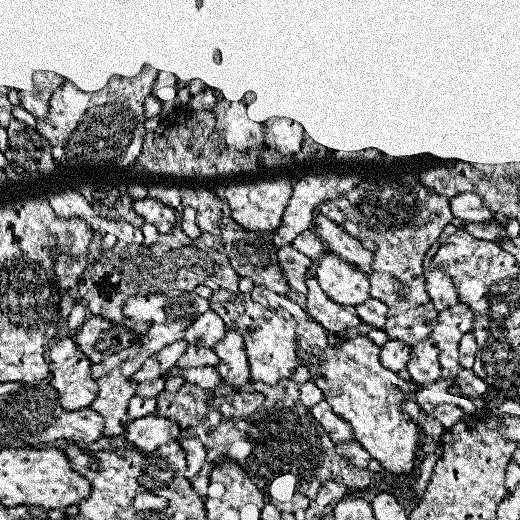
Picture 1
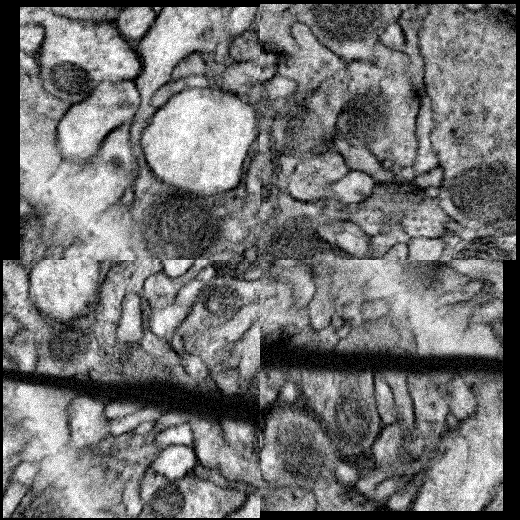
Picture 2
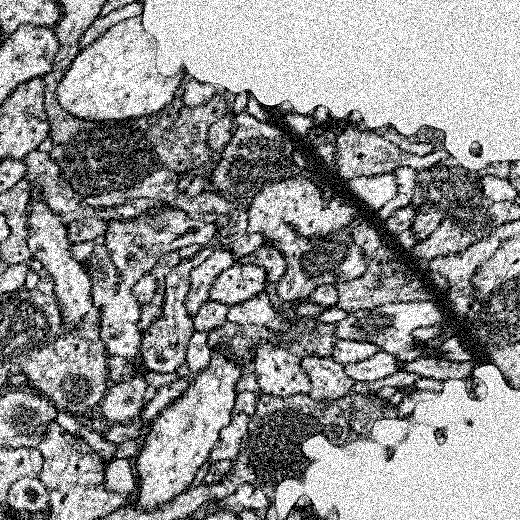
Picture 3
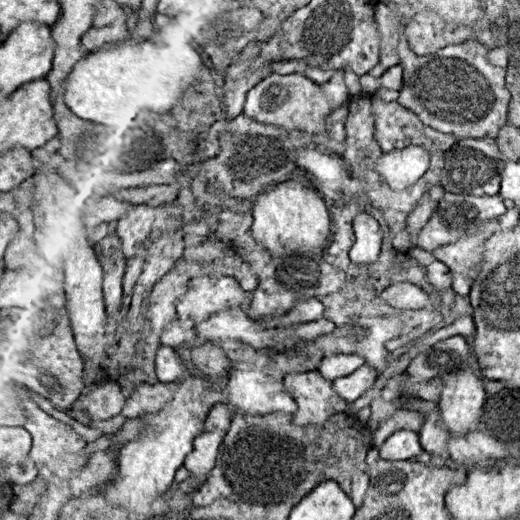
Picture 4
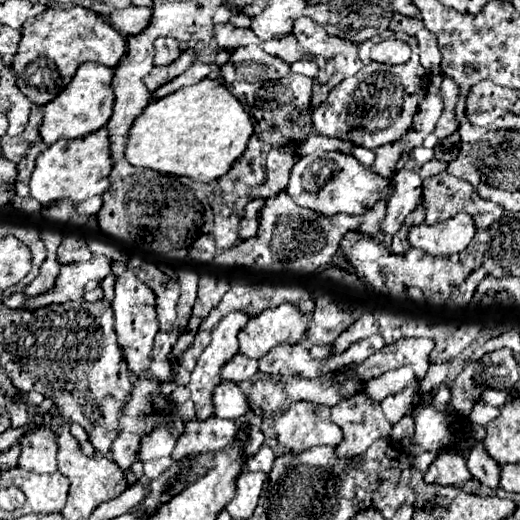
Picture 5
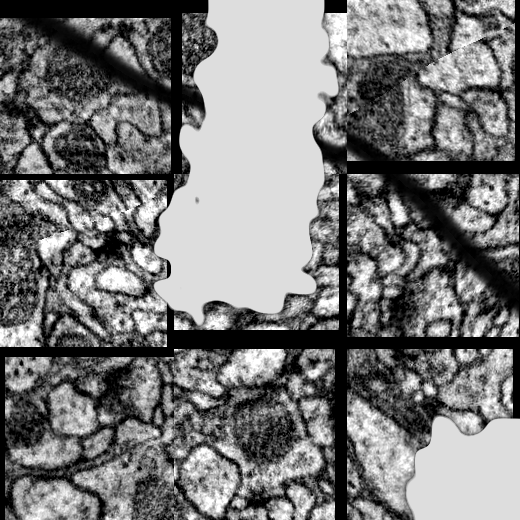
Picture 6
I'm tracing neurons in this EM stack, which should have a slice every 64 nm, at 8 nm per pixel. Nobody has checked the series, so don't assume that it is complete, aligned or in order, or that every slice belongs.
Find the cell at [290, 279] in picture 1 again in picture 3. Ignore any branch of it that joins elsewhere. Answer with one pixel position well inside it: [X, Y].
[273, 262]

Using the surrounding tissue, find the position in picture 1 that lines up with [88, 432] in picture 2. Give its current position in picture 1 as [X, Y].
[233, 375]

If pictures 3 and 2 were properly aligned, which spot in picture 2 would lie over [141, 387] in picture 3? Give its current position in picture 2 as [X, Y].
[412, 433]

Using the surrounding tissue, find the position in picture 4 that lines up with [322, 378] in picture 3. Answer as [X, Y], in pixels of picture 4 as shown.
[308, 394]

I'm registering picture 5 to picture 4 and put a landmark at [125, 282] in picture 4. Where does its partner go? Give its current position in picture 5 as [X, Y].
[179, 305]

